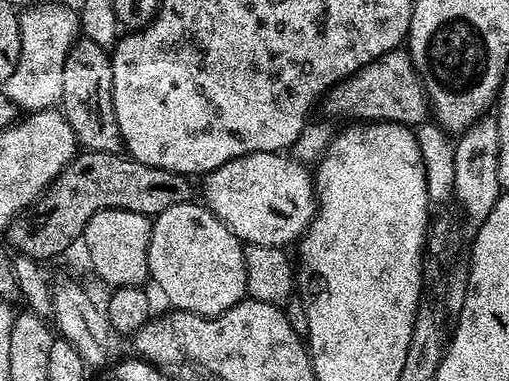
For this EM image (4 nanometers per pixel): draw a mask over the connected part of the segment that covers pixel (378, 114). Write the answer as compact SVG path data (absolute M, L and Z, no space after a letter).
M396 49L375 59L357 74L335 84L322 100L323 107L331 115L352 115L355 121L382 121L419 125L429 115L429 100L423 89L423 82L411 63L406 50Z

